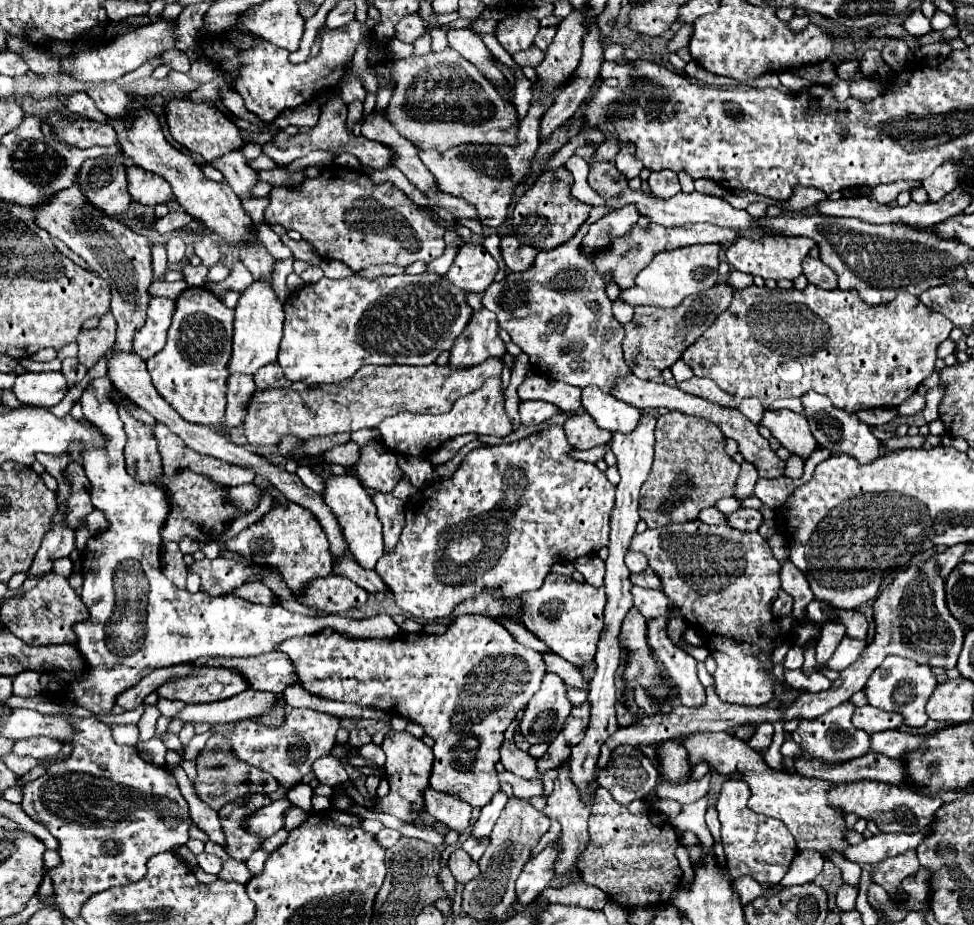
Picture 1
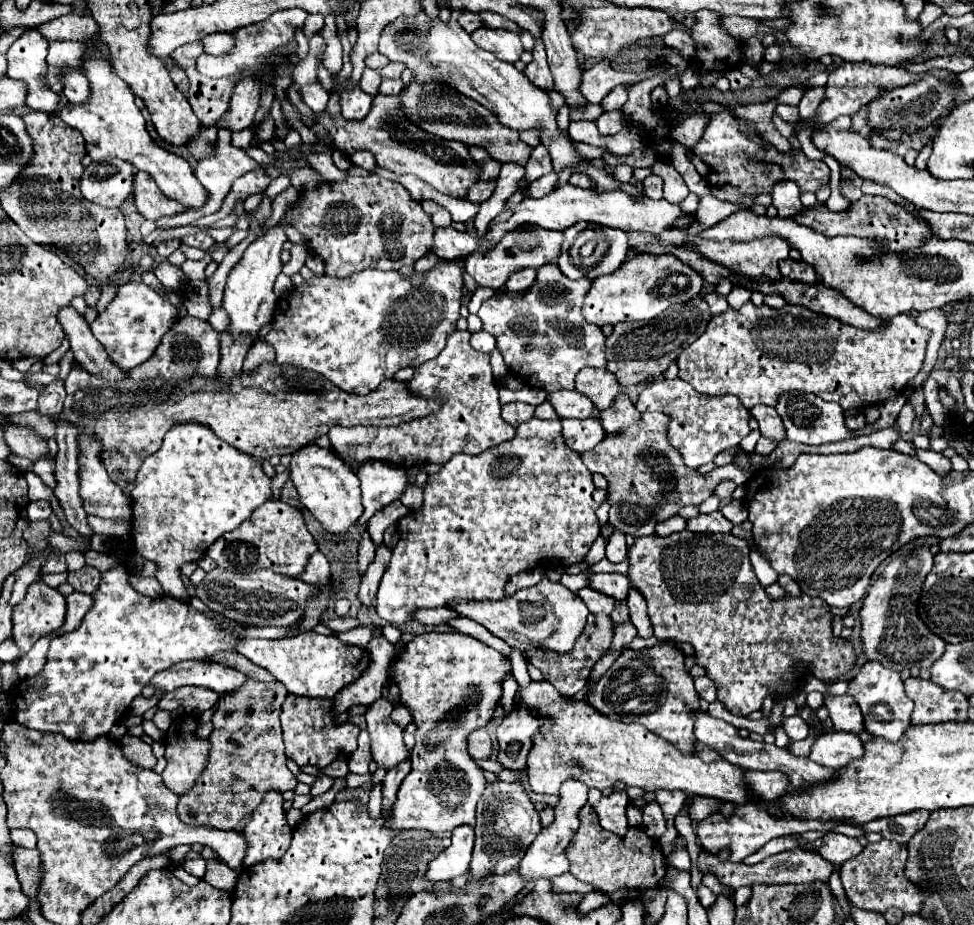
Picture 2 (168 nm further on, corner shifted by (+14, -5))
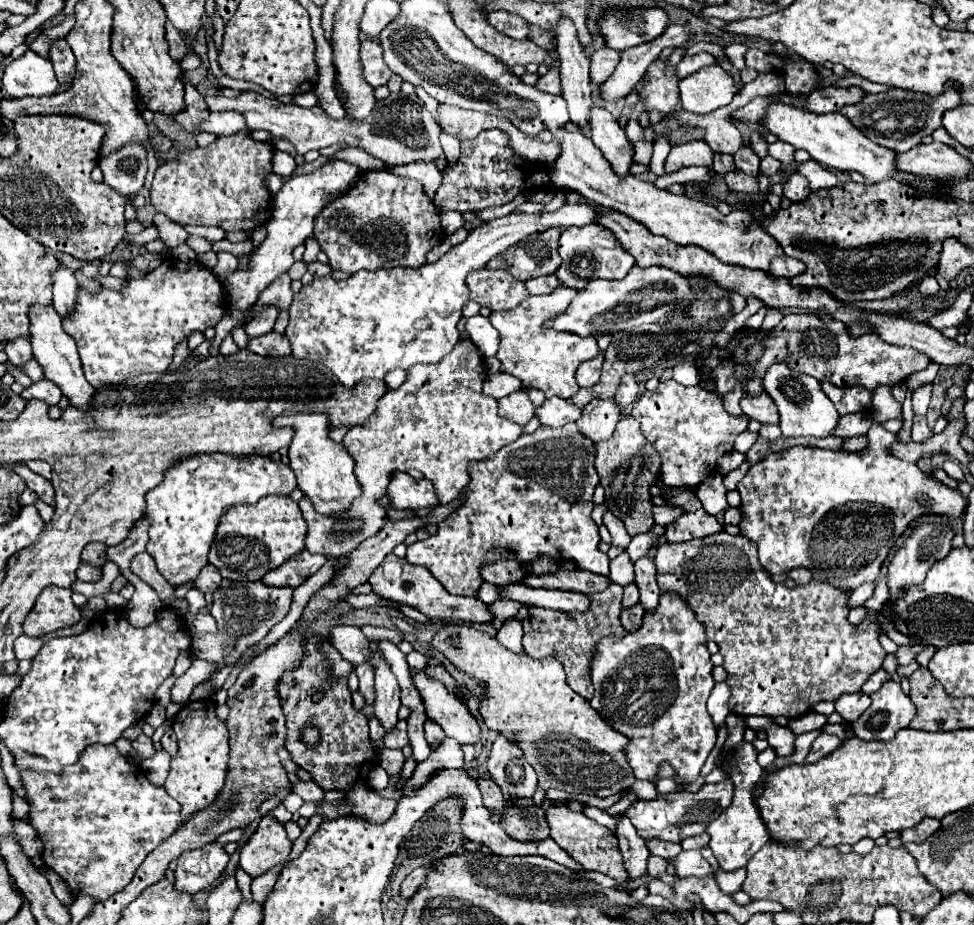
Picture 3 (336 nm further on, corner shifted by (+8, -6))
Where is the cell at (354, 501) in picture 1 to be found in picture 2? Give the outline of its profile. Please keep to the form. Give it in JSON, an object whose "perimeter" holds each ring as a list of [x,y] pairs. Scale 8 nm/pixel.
{"perimeter":[[[307,445],[295,455],[291,455],[289,469],[291,481],[295,483],[299,493],[299,501],[313,513],[313,517],[323,525],[325,531],[333,535],[345,535],[349,527],[357,523],[357,519],[363,513],[359,479],[331,449]]]}

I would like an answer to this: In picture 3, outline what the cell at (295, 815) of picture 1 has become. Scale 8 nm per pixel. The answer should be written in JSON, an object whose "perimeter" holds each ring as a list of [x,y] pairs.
{"perimeter":[[[263,816],[257,832],[251,836],[247,846],[241,848],[239,866],[253,878],[265,874],[269,868],[277,866],[291,852],[291,840],[283,824],[271,816]]]}

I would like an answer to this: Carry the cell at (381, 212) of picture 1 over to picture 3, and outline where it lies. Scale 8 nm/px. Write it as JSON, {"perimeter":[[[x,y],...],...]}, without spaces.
{"perimeter":[[[369,170],[361,174],[355,188],[349,188],[349,192],[345,192],[339,200],[331,202],[327,208],[323,208],[323,212],[319,212],[319,216],[315,216],[315,238],[321,250],[327,254],[329,264],[345,274],[355,274],[361,268],[419,268],[427,262],[425,254],[441,240],[439,214],[441,212],[435,208],[433,200],[423,192],[421,182],[391,174],[387,170]]]}

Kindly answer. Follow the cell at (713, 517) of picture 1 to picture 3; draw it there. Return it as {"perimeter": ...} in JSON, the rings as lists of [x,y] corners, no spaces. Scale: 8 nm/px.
{"perimeter":[[[653,526],[649,532],[639,534],[639,536],[635,536],[635,538],[631,538],[631,544],[627,546],[627,554],[629,554],[631,562],[639,560],[639,558],[647,552],[647,548],[649,548],[649,546],[653,546],[655,536],[663,538],[663,526]]]}

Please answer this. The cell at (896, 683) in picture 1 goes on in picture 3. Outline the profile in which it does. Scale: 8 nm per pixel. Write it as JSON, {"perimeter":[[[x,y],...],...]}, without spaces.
{"perimeter":[[[893,680],[885,682],[881,686],[881,690],[877,690],[875,694],[871,694],[873,704],[863,712],[863,716],[859,716],[859,720],[851,722],[851,730],[857,738],[861,740],[891,740],[891,736],[895,736],[897,730],[907,728],[911,718],[915,716],[915,706],[911,704],[911,700],[903,694],[901,686]]]}

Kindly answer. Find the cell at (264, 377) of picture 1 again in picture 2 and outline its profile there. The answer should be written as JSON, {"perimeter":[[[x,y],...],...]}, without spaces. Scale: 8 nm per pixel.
{"perimeter":[[[259,339],[257,343],[253,343],[251,351],[245,357],[243,363],[243,371],[245,373],[253,373],[261,363],[273,363],[275,361],[275,351],[271,345],[267,345],[263,339]]]}

